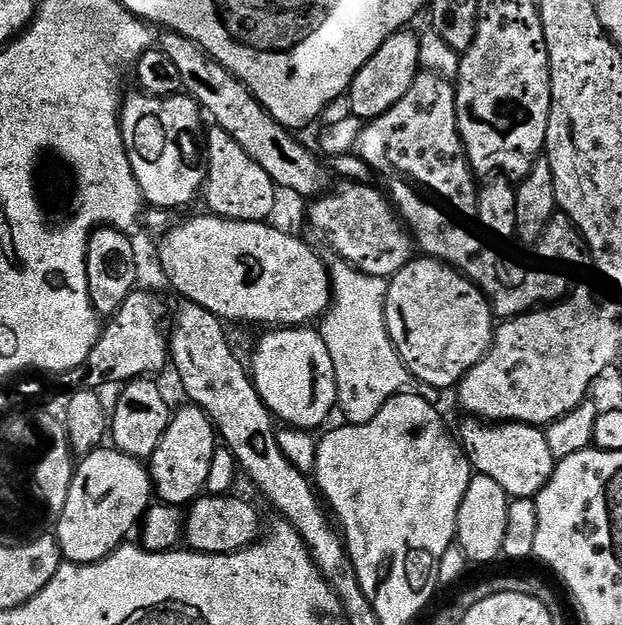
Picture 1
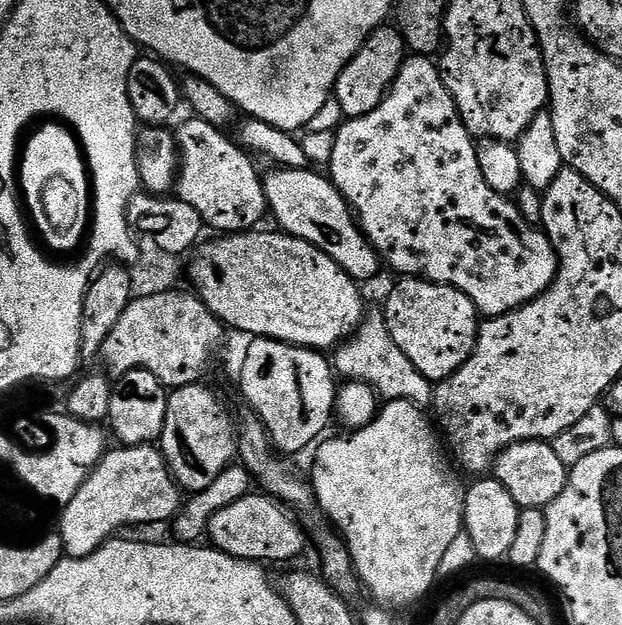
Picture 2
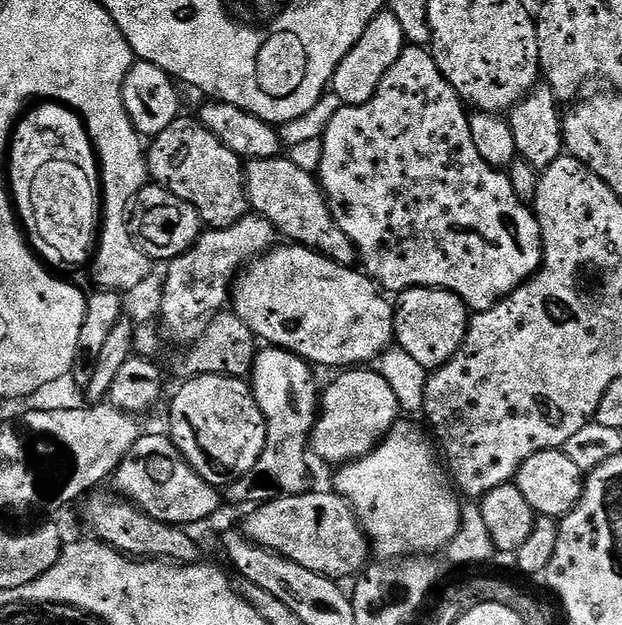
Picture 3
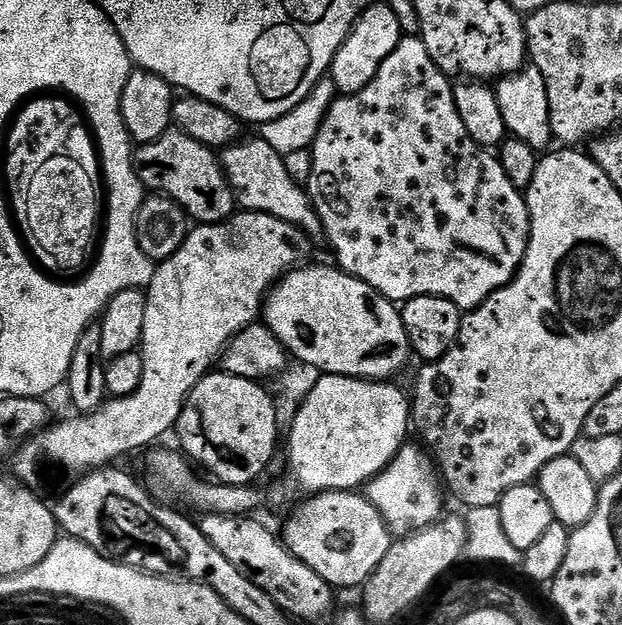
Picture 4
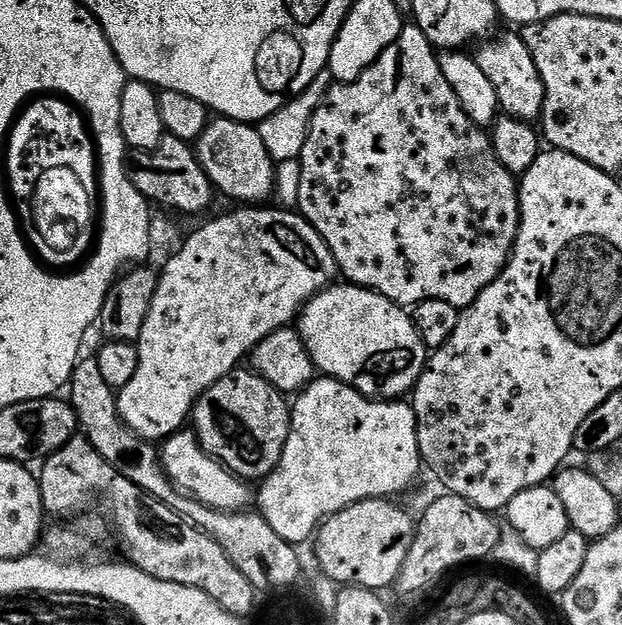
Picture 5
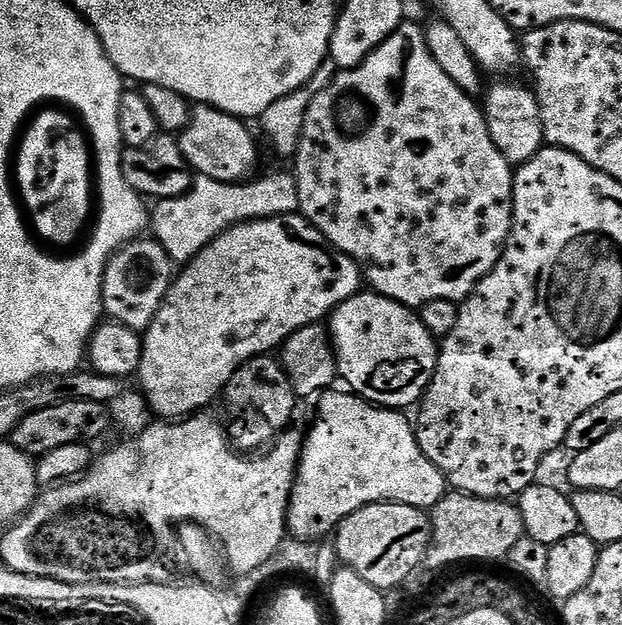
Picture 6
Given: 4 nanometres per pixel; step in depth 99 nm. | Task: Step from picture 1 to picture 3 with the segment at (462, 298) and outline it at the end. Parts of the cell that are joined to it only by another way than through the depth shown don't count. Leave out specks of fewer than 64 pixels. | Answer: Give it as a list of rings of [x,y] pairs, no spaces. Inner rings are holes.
[[[408,288],[394,300],[394,340],[418,366],[435,370],[448,364],[464,344],[470,310],[453,292],[445,288]]]

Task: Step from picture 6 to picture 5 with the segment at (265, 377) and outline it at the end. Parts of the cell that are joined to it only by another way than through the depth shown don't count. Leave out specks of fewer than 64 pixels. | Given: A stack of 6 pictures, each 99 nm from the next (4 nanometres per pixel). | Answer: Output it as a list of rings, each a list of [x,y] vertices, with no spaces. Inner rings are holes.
[[[237,370],[200,395],[192,408],[190,424],[208,455],[241,480],[259,482],[278,466],[288,441],[292,410],[284,400],[285,393],[270,386],[257,372]]]

